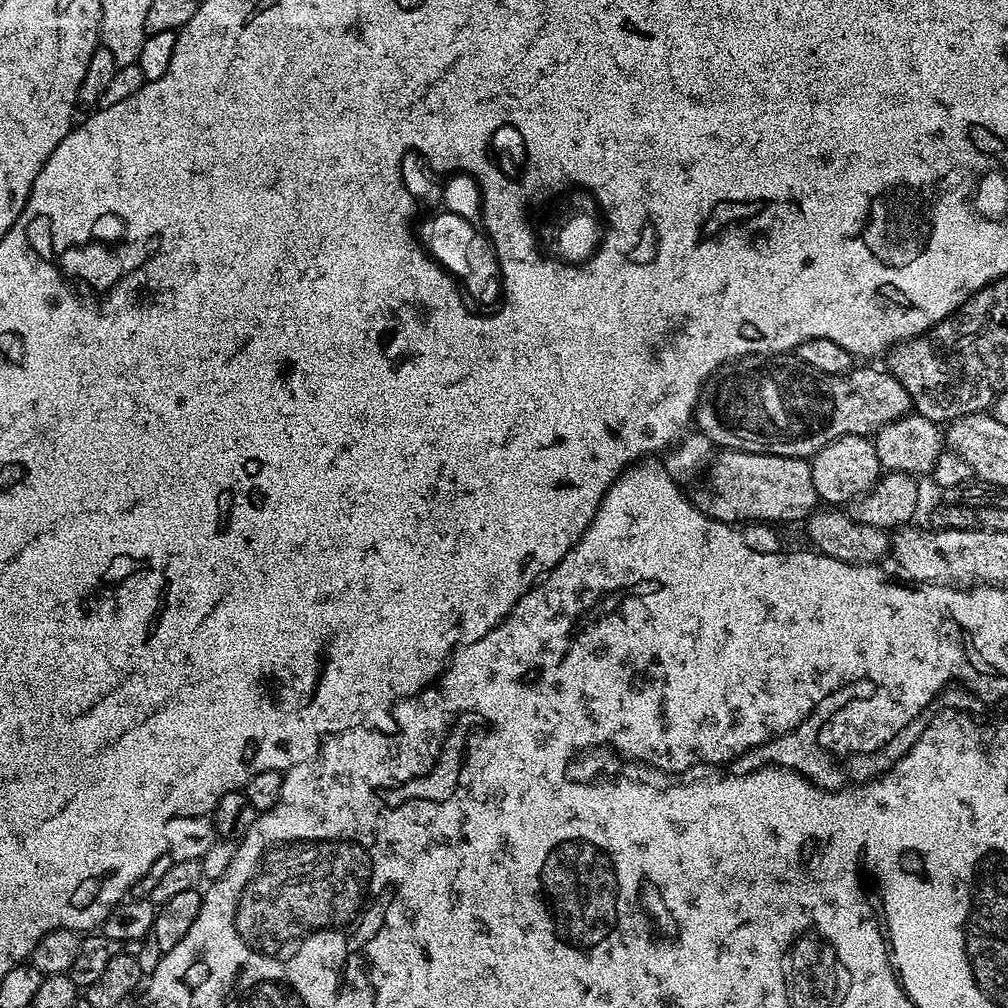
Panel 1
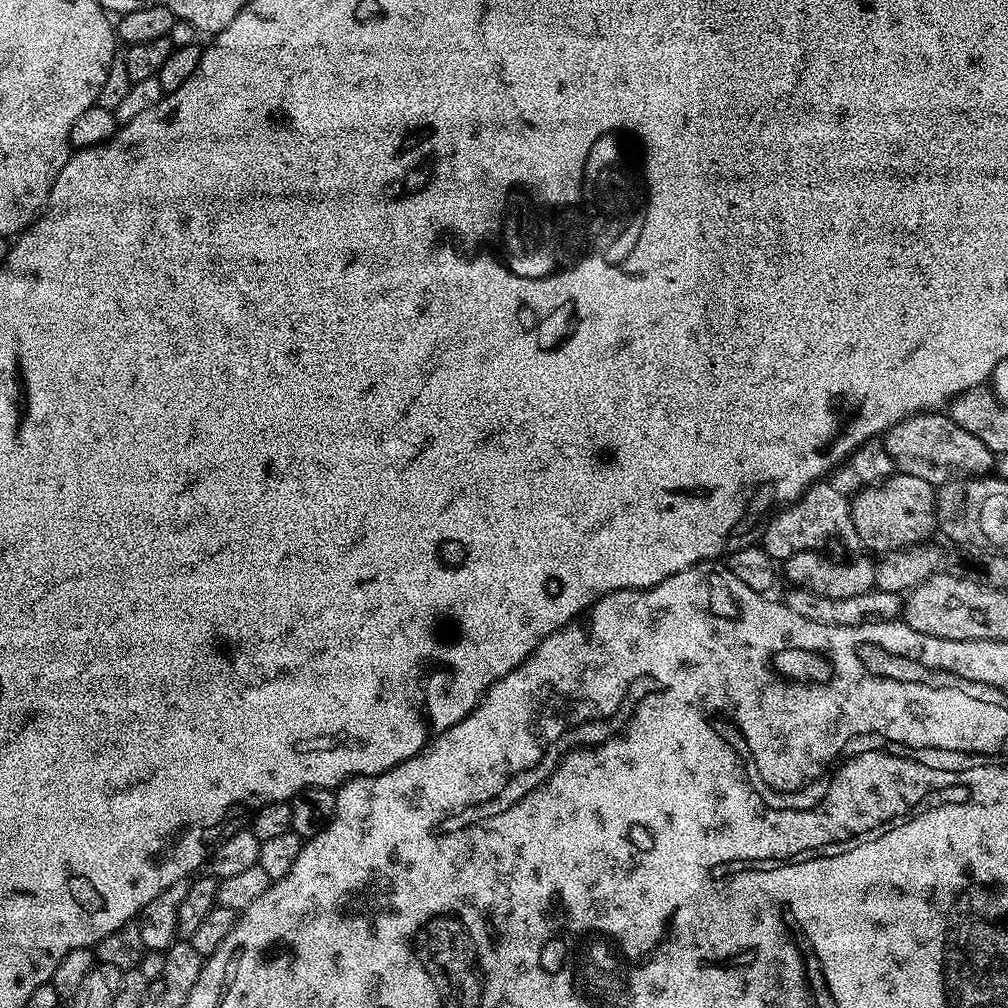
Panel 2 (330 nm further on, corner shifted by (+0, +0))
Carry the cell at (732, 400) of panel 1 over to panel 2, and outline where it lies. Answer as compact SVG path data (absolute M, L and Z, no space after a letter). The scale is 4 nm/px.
M940 410L905 416L883 437L882 446L903 475L922 478L933 486L957 478L984 478L994 468L994 454L990 449Z

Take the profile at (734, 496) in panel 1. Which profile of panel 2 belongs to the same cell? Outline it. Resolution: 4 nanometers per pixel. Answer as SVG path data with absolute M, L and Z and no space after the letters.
M816 482L804 491L800 499L795 500L787 508L779 509L768 521L762 537L762 547L774 561L786 562L799 552L820 550L820 540L824 540L824 536L829 536L832 541L840 539L840 536L851 541L855 534L849 497L839 492L835 483Z

